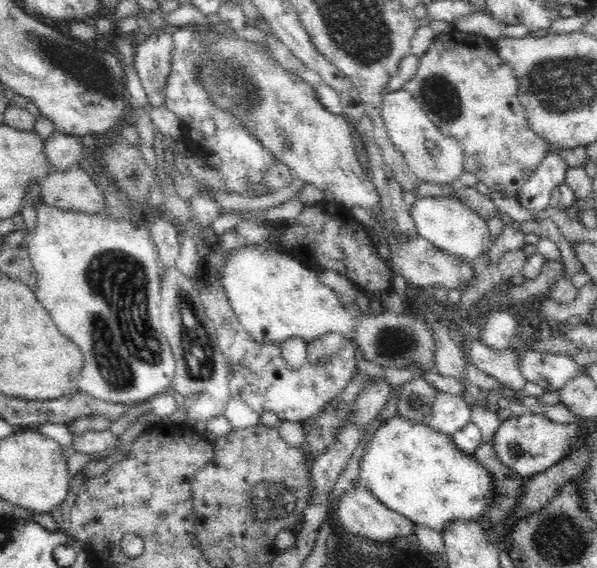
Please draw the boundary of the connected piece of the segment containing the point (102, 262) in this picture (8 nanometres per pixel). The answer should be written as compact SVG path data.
M42 200L35 202L34 205L37 207L38 221L34 231L25 231L24 235L26 242L28 242L30 260L36 274L34 293L38 301L44 306L44 309L48 310L58 329L82 350L82 358L84 358L85 365L80 375L76 377L76 385L80 386L80 391L99 400L128 405L149 400L158 394L170 392L175 375L175 357L161 329L160 289L163 267L160 265L157 245L153 242L151 231L142 231L141 227L130 225L130 222L114 221L113 218L109 217L91 216L89 213L82 212L62 211L59 208L44 204Z

